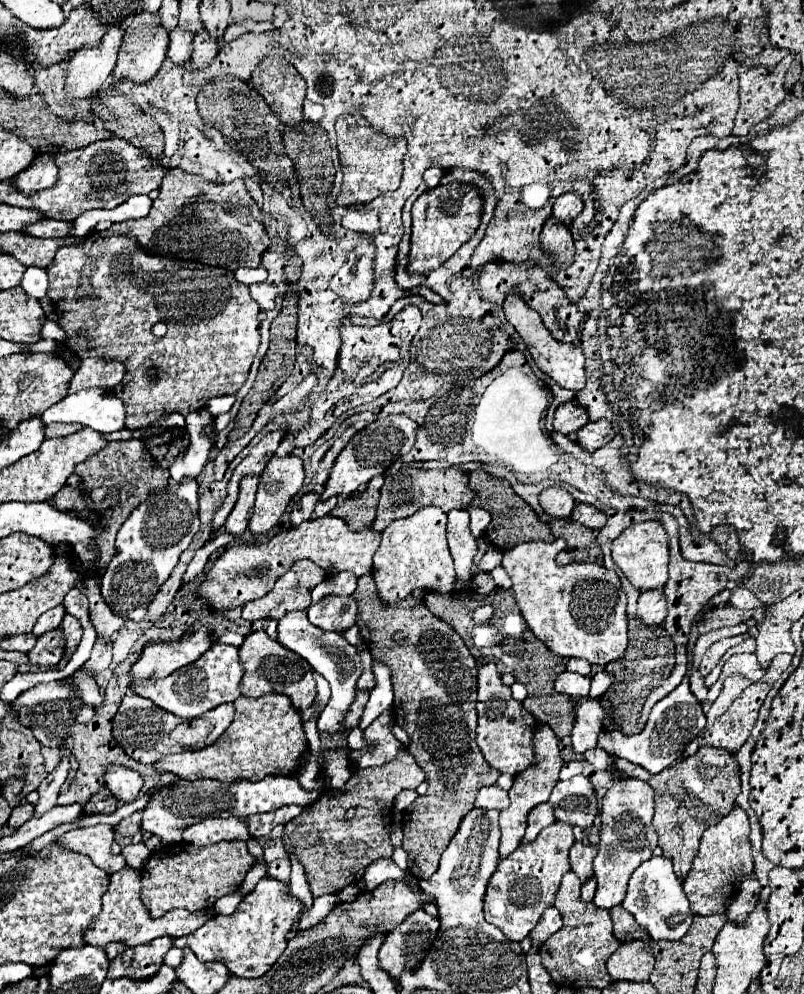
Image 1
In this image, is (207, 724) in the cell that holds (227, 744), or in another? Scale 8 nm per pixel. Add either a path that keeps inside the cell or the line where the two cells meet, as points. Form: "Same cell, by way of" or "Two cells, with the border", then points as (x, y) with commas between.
Two cells, with the border (153, 764), (157, 763), (163, 756), (181, 753), (182, 751), (203, 749), (215, 743), (234, 720), (236, 714), (234, 704)

